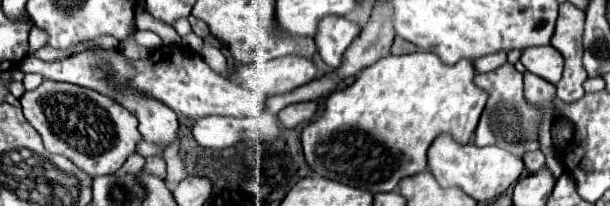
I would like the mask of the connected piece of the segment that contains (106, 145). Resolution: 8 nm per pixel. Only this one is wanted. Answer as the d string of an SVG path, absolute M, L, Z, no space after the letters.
M44 80L36 90L24 92L20 104L26 120L42 136L46 150L70 158L90 178L114 174L134 154L140 140L136 116L116 100L90 88Z

